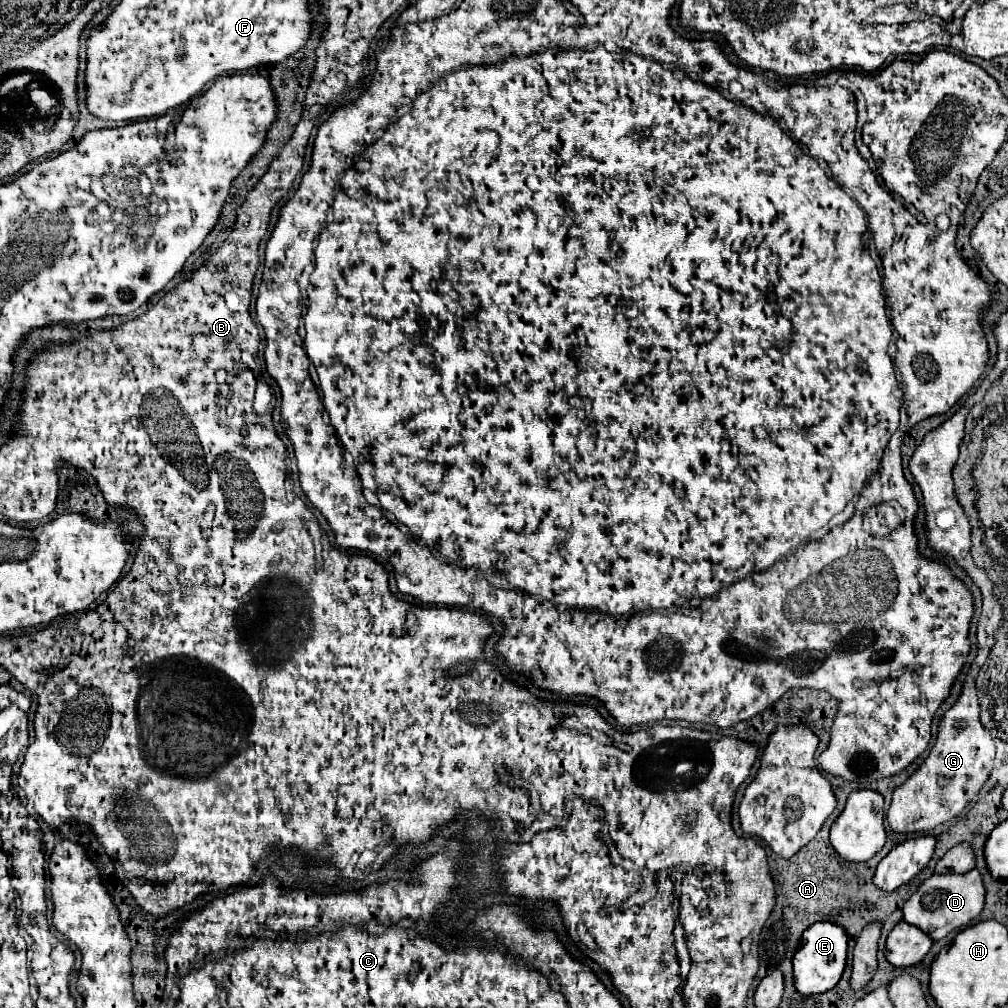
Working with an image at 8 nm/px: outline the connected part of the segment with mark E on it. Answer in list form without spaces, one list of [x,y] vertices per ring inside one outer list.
[[[818,921],[810,925],[800,941],[800,947],[792,959],[794,963],[794,985],[802,995],[824,993],[840,981],[846,967],[846,951],[848,951],[848,935],[846,931],[832,921]]]

